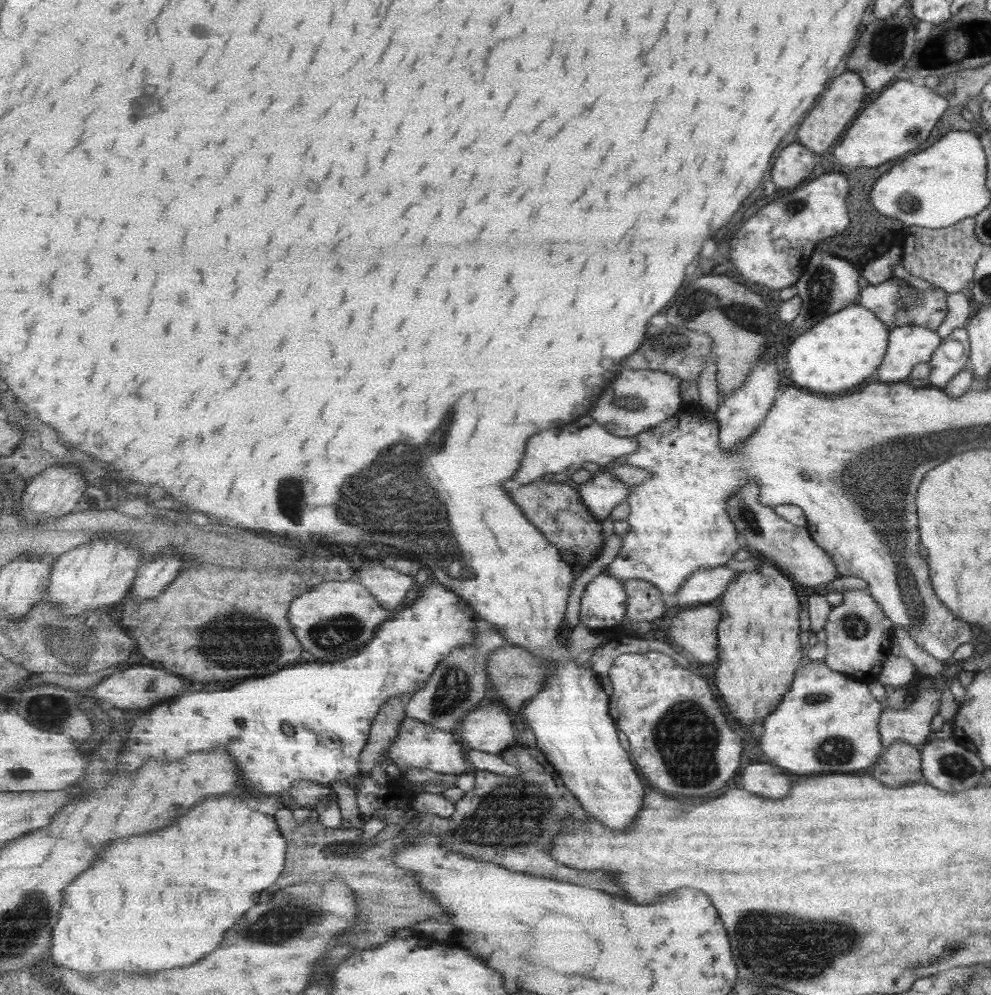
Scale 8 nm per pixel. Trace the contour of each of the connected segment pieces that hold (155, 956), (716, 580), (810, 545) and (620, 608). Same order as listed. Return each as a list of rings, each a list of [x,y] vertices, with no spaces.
[[[245,793],[237,798],[229,794],[221,798],[209,798],[205,804],[195,806],[187,816],[181,816],[177,824],[161,832],[153,832],[147,836],[135,836],[135,838],[123,838],[123,840],[113,842],[101,854],[101,858],[91,870],[87,870],[83,876],[73,881],[75,886],[65,888],[65,904],[61,908],[61,918],[53,930],[53,952],[51,954],[57,960],[57,964],[65,968],[73,968],[89,978],[101,972],[111,972],[111,970],[145,974],[145,972],[157,972],[157,970],[169,970],[169,968],[185,968],[185,966],[191,966],[207,958],[207,954],[217,950],[225,938],[225,932],[229,932],[259,902],[261,892],[271,888],[280,879],[281,873],[286,870],[288,841],[282,836],[276,817],[255,812],[256,808],[253,808],[252,804],[245,804],[245,798],[247,802],[252,803],[254,796]]]
[[[727,565],[717,566],[715,568],[700,568],[695,575],[689,577],[687,582],[682,584],[678,594],[675,594],[678,604],[703,604],[716,602],[725,594],[726,588],[737,579],[737,570],[729,568]]]
[[[747,483],[728,498],[728,513],[747,546],[763,554],[764,561],[777,564],[792,579],[797,580],[800,587],[819,586],[840,577],[831,557],[811,540],[804,526],[792,525],[777,516],[772,507],[760,503],[755,483]]]
[[[609,567],[592,580],[582,596],[581,622],[594,632],[625,623],[628,593],[623,580],[609,573]]]

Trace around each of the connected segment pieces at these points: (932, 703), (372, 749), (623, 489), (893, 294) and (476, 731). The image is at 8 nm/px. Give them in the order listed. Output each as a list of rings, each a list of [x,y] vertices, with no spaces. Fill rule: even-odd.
[[[928,677],[928,684],[924,688],[916,688],[915,683],[915,690],[910,690],[912,700],[907,707],[901,707],[901,709],[888,709],[885,707],[880,712],[877,728],[882,748],[887,748],[896,740],[903,740],[915,747],[920,747],[926,742],[925,740],[929,737],[931,731],[929,722],[935,714],[938,714],[939,697],[942,693],[942,680],[936,678],[936,681],[938,681],[938,685],[933,685],[933,679]]]
[[[409,694],[390,698],[373,721],[368,743],[360,756],[360,769],[363,774],[373,770],[381,756],[388,752],[400,733],[400,726],[408,716],[406,708],[410,703]]]
[[[600,470],[587,483],[575,485],[588,509],[602,522],[619,504],[627,503],[632,485],[621,482],[611,471]]]
[[[891,276],[873,286],[867,285],[865,288],[860,289],[858,299],[855,302],[861,308],[873,312],[881,324],[885,326],[885,330],[899,326],[915,325],[935,332],[939,324],[945,319],[945,314],[947,314],[945,298],[947,298],[947,292],[940,288],[935,287],[935,291],[927,293],[912,287],[907,281]],[[909,292],[915,293],[915,301],[911,303],[905,302],[905,296],[909,296]]]
[[[501,701],[489,703],[489,706],[472,710],[464,718],[457,734],[471,749],[500,755],[517,744],[510,710],[505,710],[501,704]]]

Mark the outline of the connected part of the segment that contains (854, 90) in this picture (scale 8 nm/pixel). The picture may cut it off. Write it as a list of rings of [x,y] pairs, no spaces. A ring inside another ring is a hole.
[[[850,70],[849,72],[843,72],[841,76],[833,78],[833,81],[826,85],[824,92],[817,99],[817,104],[811,108],[811,112],[799,124],[799,130],[795,134],[797,142],[805,148],[809,148],[815,154],[825,152],[843,134],[849,120],[855,118],[859,106],[867,97],[866,90],[867,88],[864,87],[860,76]]]

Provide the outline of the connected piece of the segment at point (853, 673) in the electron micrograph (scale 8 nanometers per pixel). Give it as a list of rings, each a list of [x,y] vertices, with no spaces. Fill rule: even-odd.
[[[847,589],[841,592],[842,601],[828,612],[825,630],[826,655],[824,663],[831,669],[854,681],[864,682],[866,685],[878,677],[884,658],[890,654],[892,643],[892,628],[889,619],[882,613],[879,605],[862,589]]]

